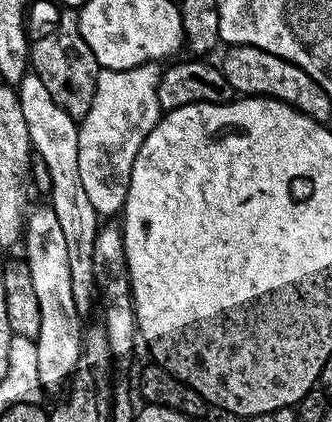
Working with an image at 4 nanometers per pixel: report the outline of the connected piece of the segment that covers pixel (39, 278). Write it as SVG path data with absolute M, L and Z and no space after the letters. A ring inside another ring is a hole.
M42 204L32 210L29 211L28 225L24 230L24 260L32 272L36 301L40 304L40 332L34 339L36 361L43 391L47 395L61 395L82 361L83 315L76 308L76 300L72 297L72 272L68 268L68 247L64 245L64 232L60 228L60 220L56 220L56 212L48 204Z

